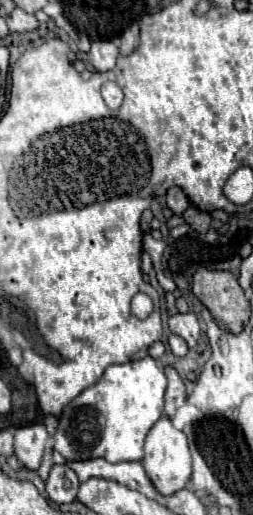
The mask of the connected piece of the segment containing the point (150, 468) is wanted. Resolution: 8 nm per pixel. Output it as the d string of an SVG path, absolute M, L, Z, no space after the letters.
M162 417L148 433L146 437L146 445L144 445L144 459L142 459L144 471L148 475L148 479L154 483L156 491L164 497L170 497L178 491L182 491L186 487L186 483L192 477L192 457L188 451L188 443L186 443L186 435L182 431L176 431L172 427L172 421Z

